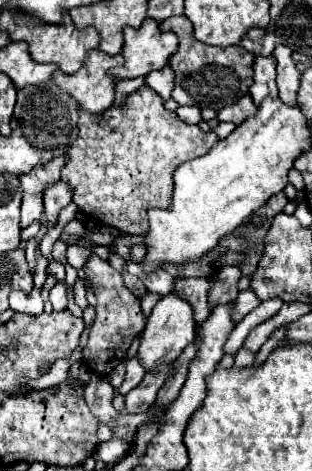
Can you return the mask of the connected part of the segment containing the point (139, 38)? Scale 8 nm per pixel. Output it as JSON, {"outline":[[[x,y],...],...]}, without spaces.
{"outline":[[[146,19],[140,29],[124,27],[124,65],[110,69],[108,75],[116,81],[144,77],[154,69],[162,69],[176,49],[176,35],[160,31],[154,19]]]}

